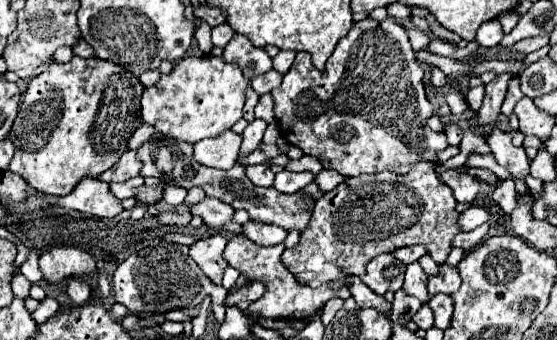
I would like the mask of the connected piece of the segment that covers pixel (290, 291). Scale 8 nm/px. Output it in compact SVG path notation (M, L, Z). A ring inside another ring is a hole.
M265 260L265 294L251 302L247 312L253 316L253 318L273 318L273 320L307 320L307 318L313 318L319 308L333 296L339 296L339 298L349 298L349 290L343 286L341 290L329 290L329 286L319 286L319 288L311 288L307 284L301 284L297 282L297 278L285 268L285 266L279 266L281 260Z

